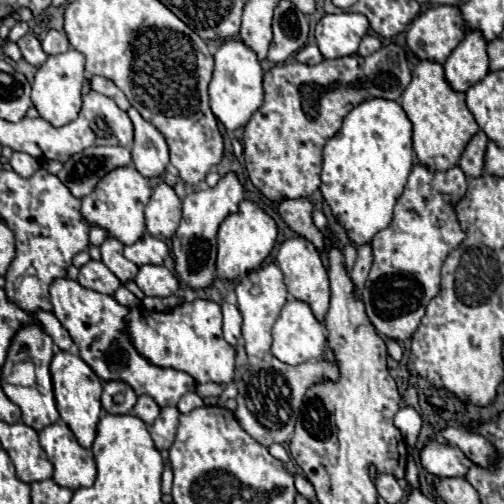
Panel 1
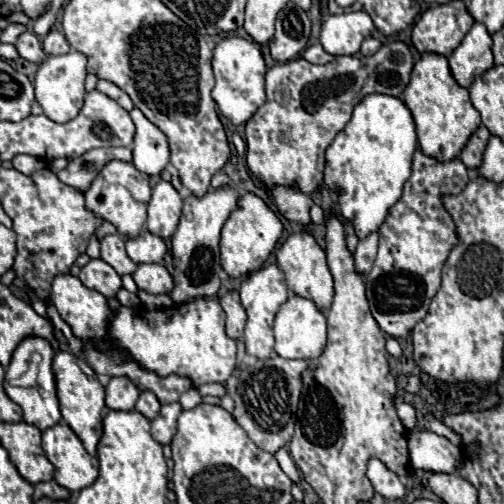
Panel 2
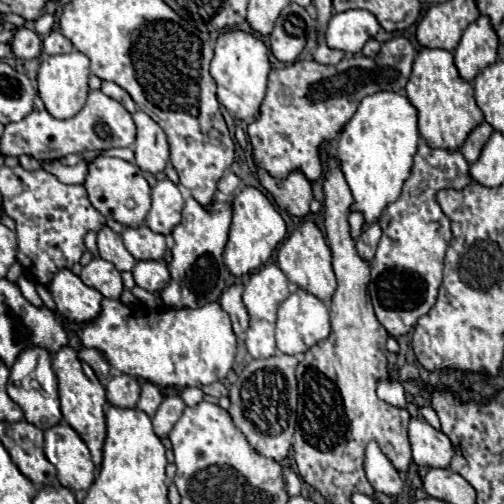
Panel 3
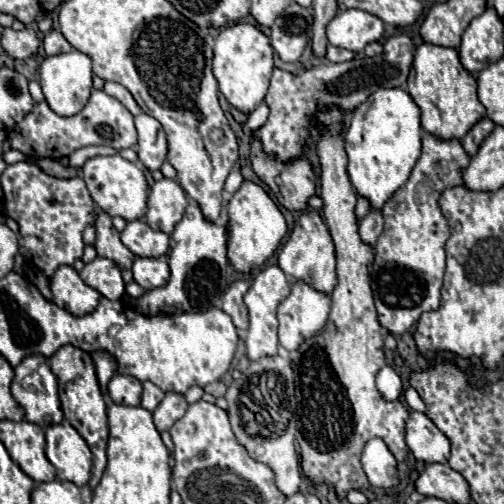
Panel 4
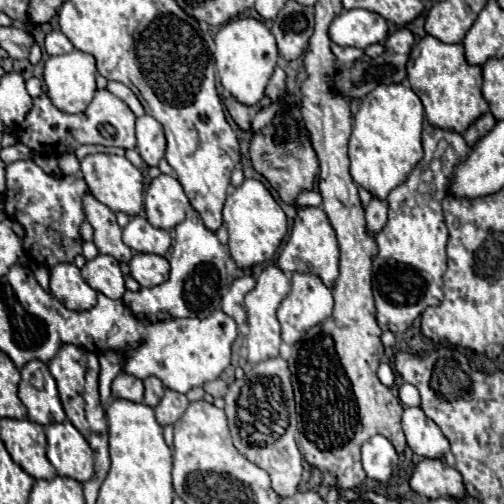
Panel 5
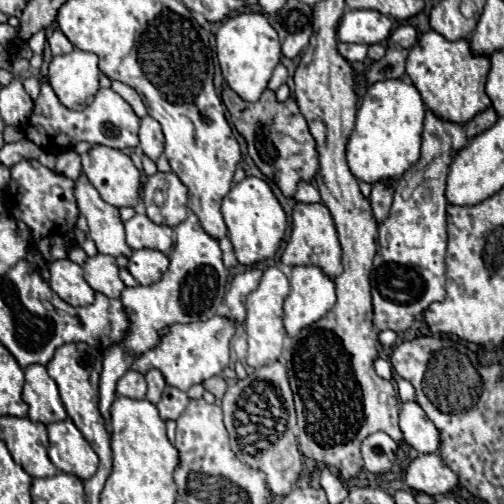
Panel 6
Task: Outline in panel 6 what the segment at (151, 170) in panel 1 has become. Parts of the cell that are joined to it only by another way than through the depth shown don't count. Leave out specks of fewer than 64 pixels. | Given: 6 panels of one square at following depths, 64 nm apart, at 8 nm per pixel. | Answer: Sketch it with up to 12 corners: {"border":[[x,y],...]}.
{"border":[[152,116],[140,120],[140,150],[156,162],[164,134]]}

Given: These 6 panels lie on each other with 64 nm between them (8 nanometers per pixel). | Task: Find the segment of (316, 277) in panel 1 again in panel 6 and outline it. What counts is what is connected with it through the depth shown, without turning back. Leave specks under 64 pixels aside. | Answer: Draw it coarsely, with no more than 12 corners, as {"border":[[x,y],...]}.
{"border":[[296,204],[282,264],[340,276],[340,242],[324,204]]}

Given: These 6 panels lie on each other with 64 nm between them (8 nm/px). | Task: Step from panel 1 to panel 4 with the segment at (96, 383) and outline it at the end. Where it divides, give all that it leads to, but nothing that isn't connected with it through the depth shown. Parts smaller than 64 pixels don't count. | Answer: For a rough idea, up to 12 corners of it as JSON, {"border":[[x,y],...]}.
{"border":[[84,352],[48,358],[66,420],[94,456],[90,488],[106,468],[108,422],[98,382],[84,380]]}

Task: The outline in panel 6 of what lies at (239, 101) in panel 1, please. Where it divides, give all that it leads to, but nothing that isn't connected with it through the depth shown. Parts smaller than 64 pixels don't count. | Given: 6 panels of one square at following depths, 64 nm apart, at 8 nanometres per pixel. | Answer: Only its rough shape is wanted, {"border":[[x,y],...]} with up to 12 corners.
{"border":[[260,12],[216,32],[224,82],[256,102],[280,62],[280,40]]}

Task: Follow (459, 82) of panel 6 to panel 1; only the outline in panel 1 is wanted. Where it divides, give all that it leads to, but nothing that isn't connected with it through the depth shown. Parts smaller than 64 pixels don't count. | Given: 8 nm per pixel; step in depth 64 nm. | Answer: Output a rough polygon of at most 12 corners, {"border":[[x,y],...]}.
{"border":[[422,60],[400,106],[416,162],[458,164],[478,124],[464,94]]}

